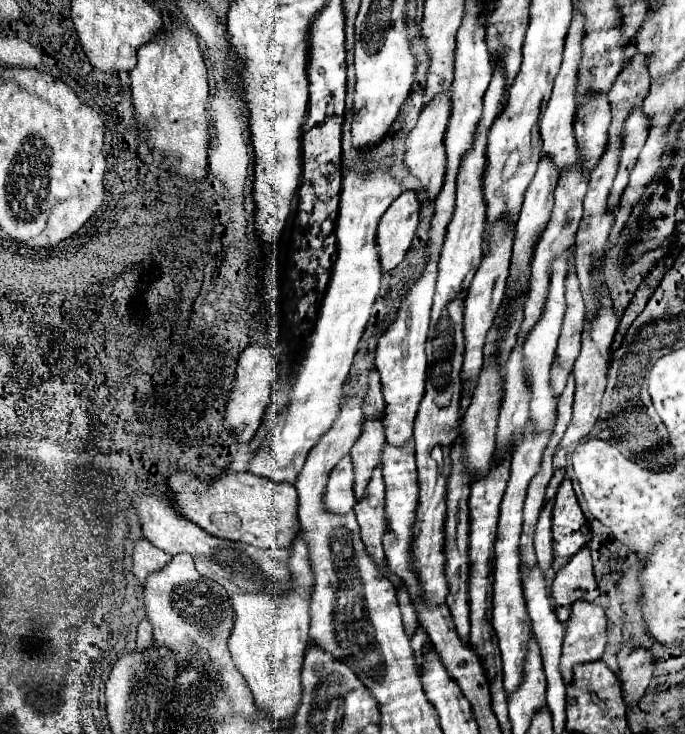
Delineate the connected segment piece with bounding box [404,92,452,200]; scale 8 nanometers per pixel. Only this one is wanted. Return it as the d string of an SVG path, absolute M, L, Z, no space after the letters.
M450 92L438 94L436 100L432 100L420 114L416 128L408 134L406 146L404 146L404 166L406 170L416 176L422 184L422 188L428 192L428 200L434 200L444 184L444 172L446 172L446 150L444 150L444 130L448 126L450 118Z

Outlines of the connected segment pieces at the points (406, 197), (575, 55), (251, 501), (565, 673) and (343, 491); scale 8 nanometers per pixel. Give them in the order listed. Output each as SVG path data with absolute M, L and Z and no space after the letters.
M402 192L378 224L378 258L382 272L394 270L410 250L416 234L420 202L416 192Z
M574 12L572 16L572 26L570 32L566 36L566 48L564 48L564 60L562 60L562 68L556 76L554 82L554 90L548 102L548 108L542 114L540 120L540 136L542 136L542 156L554 156L554 164L558 164L558 172L562 174L566 168L572 168L576 164L576 156L578 156L578 148L576 148L576 140L574 140L574 130L572 130L572 116L574 116L574 98L576 98L576 80L578 80L578 64L580 64L580 54L582 54L582 38L584 38L584 30L582 30L582 14Z
M176 472L170 476L170 488L176 496L178 512L184 518L190 518L200 528L204 528L208 534L214 534L218 538L246 542L256 548L290 548L290 544L294 542L294 536L300 530L294 484L278 484L274 480L266 480L264 476L254 476L248 472L226 474L214 480L200 480L188 472Z
M578 600L572 606L562 646L560 672L566 684L572 682L572 668L580 662L602 658L606 648L606 616L598 604Z
M344 456L338 466L332 470L326 494L324 494L324 504L330 512L350 512L356 504L354 496L354 472L352 472L352 460L350 456Z

